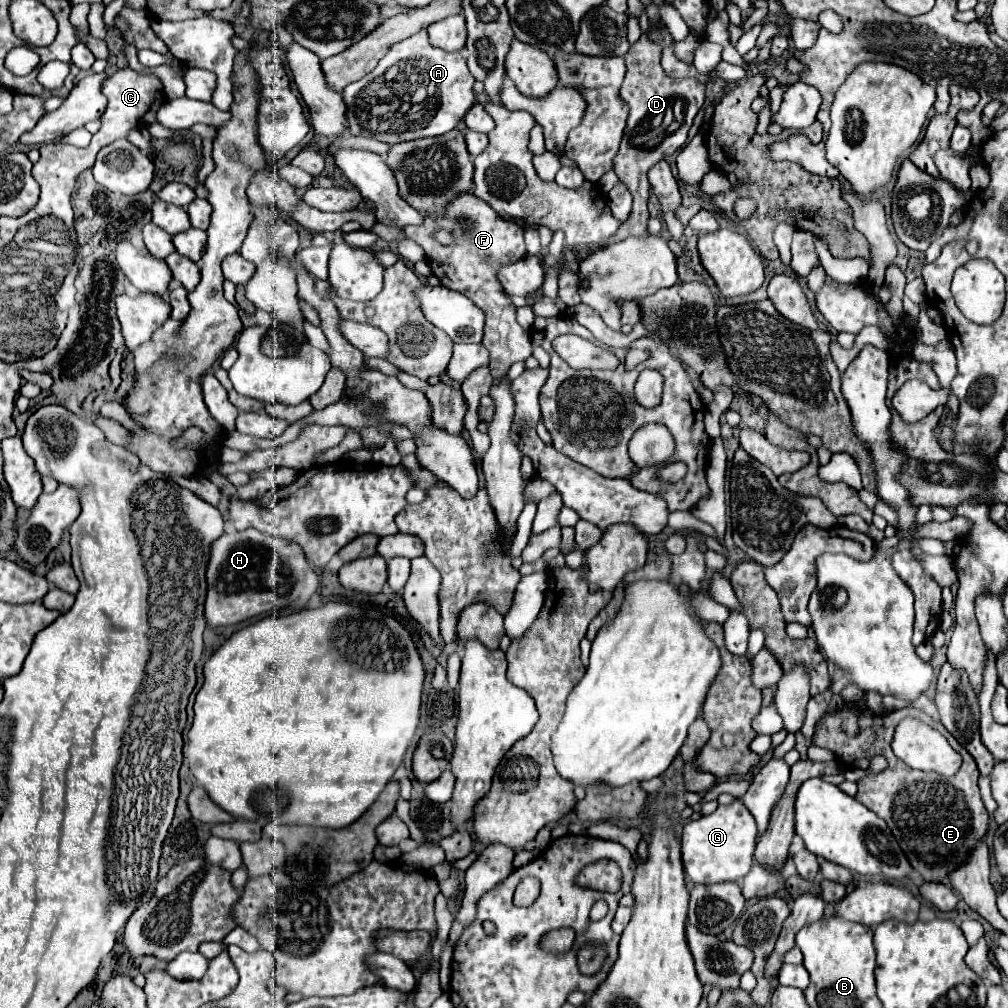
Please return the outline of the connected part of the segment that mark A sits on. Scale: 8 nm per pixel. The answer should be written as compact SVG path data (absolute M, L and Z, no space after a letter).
M419 31L405 41L399 41L389 49L389 53L377 63L377 67L365 75L363 79L351 83L343 91L343 99L347 103L347 127L351 135L371 137L389 145L401 141L413 141L421 137L437 137L457 127L457 123L465 117L465 113L475 103L473 93L473 75L465 65L463 53L447 53L443 49L431 47L427 39L427 31Z

